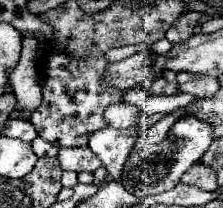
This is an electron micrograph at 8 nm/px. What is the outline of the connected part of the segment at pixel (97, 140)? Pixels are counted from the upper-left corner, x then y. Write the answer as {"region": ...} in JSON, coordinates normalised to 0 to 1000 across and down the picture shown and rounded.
{"region":[[[466,611],[395,649],[395,707],[422,745],[448,755],[457,793],[484,813],[484,841],[529,870],[547,841],[556,774],[574,764],[583,716],[619,678],[619,611],[538,630],[511,611]]]}

